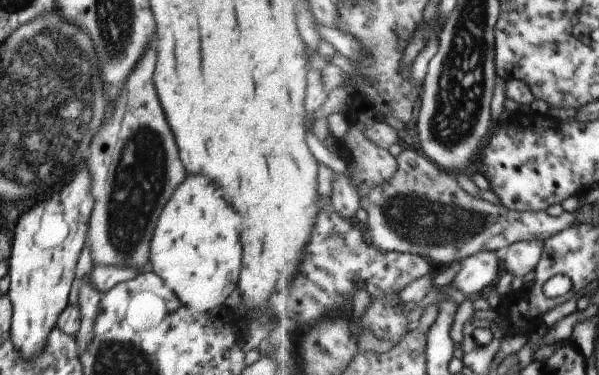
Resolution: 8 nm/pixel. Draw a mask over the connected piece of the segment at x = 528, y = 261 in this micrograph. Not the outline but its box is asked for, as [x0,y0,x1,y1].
[503,239,544,277]

